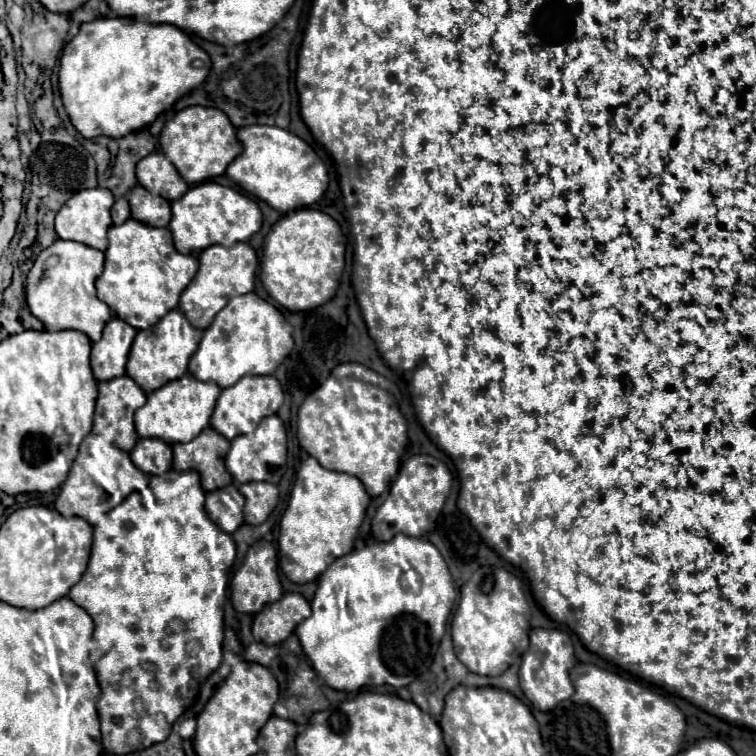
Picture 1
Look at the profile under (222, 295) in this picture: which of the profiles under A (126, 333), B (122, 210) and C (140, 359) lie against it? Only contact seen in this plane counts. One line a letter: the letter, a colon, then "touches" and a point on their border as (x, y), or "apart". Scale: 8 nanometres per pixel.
A: apart
B: apart
C: touches (188, 320)

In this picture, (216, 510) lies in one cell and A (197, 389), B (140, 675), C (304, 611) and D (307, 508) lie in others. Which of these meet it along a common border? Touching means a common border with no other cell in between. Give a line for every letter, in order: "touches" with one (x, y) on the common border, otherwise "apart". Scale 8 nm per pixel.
A: apart
B: touches (210, 519)
C: apart
D: apart

